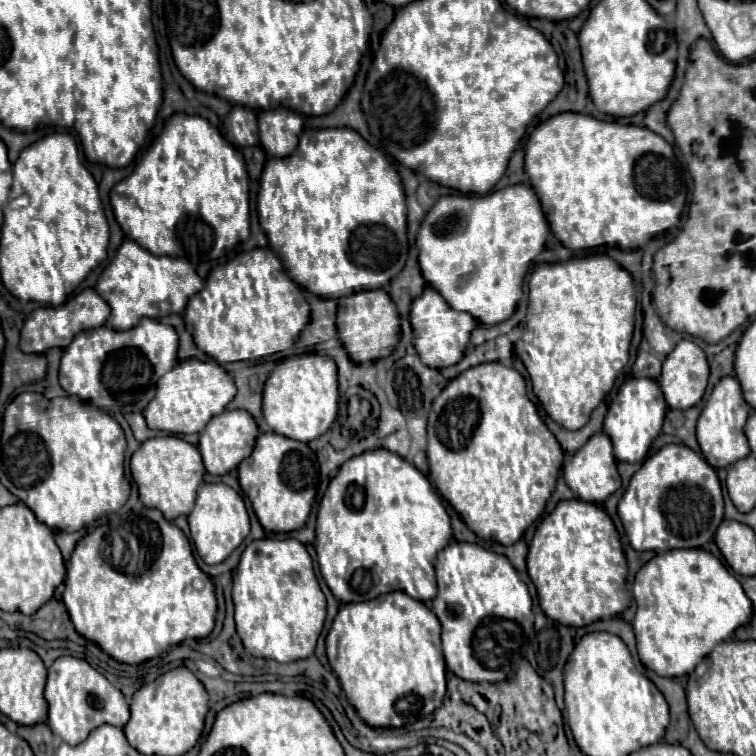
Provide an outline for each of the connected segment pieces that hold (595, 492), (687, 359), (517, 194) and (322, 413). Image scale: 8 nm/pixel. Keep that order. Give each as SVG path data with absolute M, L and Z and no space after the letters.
M599 432L597 436L591 436L585 446L581 446L573 458L563 466L563 478L567 486L575 492L577 498L585 502L597 502L603 504L609 494L613 494L621 486L621 476L617 472L617 460L613 456L613 446L609 436L605 432Z
M681 340L681 344L665 356L663 372L659 376L669 408L685 410L695 406L705 394L707 378L709 364L705 352L693 340Z
M513 184L513 186L505 186L505 188L492 191L483 196L462 193L441 196L433 204L433 208L427 212L427 216L423 218L421 228L417 232L417 238L415 238L415 244L417 244L417 250L419 250L419 266L421 266L423 278L429 282L429 286L435 288L437 292L441 292L441 296L445 296L445 300L449 302L451 308L461 310L461 312L469 312L483 326L491 328L491 326L497 326L497 324L501 324L501 322L505 322L505 320L509 320L513 316L513 312L515 312L515 308L517 308L517 304L519 304L519 300L523 296L523 278L525 278L525 274L530 270L537 254L543 250L547 236L549 236L549 224L547 224L547 220L543 216L543 210L541 210L541 204L537 200L537 194L533 192L531 186Z
M299 352L275 366L263 386L263 418L267 426L293 440L309 442L329 430L337 418L337 366L329 356Z

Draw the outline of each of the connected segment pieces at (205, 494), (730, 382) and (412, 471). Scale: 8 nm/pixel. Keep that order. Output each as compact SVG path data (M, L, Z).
M201 484L195 508L189 514L189 530L199 556L207 564L223 562L249 534L249 514L243 498L227 484Z
M725 376L719 380L719 384L713 388L701 416L697 422L697 440L701 446L701 452L705 460L713 468L725 468L745 456L749 456L749 442L745 436L745 424L749 416L749 406L741 396L741 386L737 378Z
M377 448L377 450L367 450L359 456L353 456L351 460L347 460L337 476L329 482L329 488L325 490L323 498L321 498L321 504L319 504L319 510L317 510L317 538L315 538L315 550L317 550L317 562L319 562L319 572L325 584L329 586L329 590L333 592L333 596L339 600L339 602L365 602L365 600L373 600L377 598L379 594L385 594L385 592L393 592L393 590L403 590L407 592L411 598L415 600L431 600L435 594L437 594L437 582L435 582L435 570L433 570L433 562L435 562L435 556L441 548L445 548L451 540L451 520L449 520L449 514L447 510L443 508L439 496L433 492L429 480L411 464L407 462L405 458L401 458L399 454L395 452L389 452L389 450L383 450L383 448Z

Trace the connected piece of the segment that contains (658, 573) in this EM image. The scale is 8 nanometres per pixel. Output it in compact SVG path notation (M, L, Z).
M703 548L669 550L651 558L635 576L633 596L637 602L633 630L637 636L639 658L655 674L669 678L693 672L693 668L713 650L717 642L729 640L735 628L747 624L751 618L751 600L745 596L741 584L711 552L705 552Z

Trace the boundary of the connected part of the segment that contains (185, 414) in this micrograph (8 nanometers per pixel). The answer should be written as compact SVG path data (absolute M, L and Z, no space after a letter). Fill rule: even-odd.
M189 358L179 362L165 376L161 376L161 380L157 382L157 394L149 402L147 410L143 410L143 416L151 428L171 434L201 432L213 416L225 410L235 392L237 390L233 378L219 364L215 364L215 360L201 362L197 358Z

